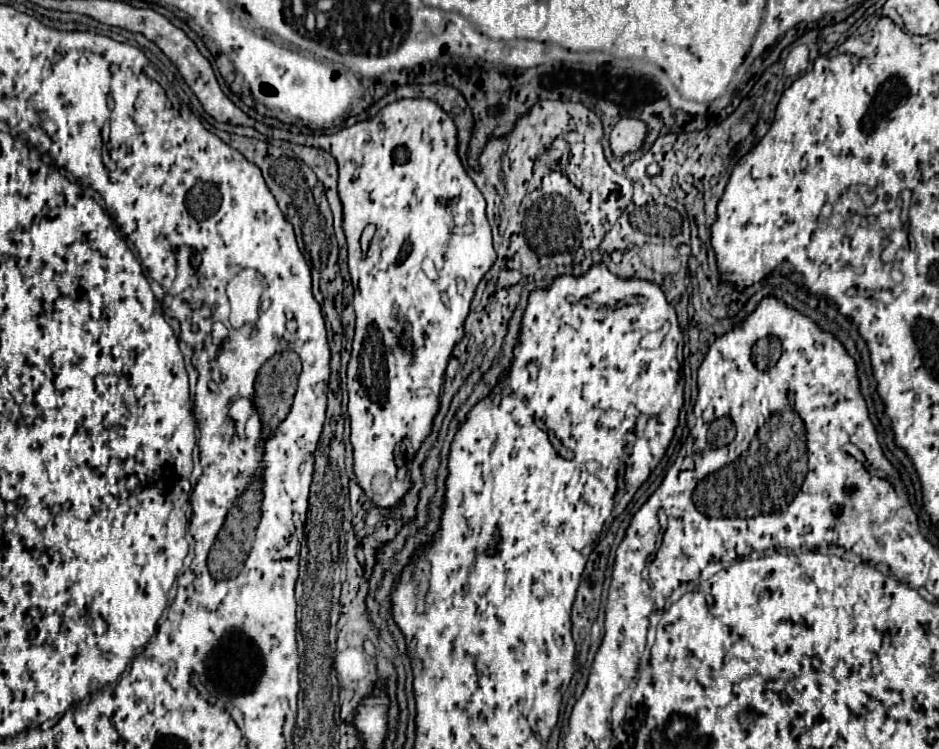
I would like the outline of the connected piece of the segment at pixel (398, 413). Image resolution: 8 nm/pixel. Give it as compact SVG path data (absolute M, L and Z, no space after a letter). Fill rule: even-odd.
M401 99L401 101L395 101L387 107L383 107L375 119L367 119L367 121L357 121L355 125L351 127L345 127L333 135L319 135L319 137L313 137L309 135L307 141L303 141L305 145L309 143L311 147L321 147L325 151L329 151L335 161L337 161L337 167L339 167L339 199L341 199L341 205L343 205L343 231L345 231L345 237L347 237L347 247L349 247L349 273L351 273L351 281L353 281L353 289L355 289L355 297L353 297L353 309L355 309L355 315L357 315L357 327L355 327L355 339L353 339L353 353L351 353L351 361L347 367L347 391L348 391L348 414L351 415L351 445L353 445L353 455L355 455L355 475L357 475L357 481L359 485L363 487L365 495L381 505L381 507L389 507L389 505L395 505L403 493L411 487L411 481L409 481L409 467L407 467L407 457L405 457L405 449L419 449L421 441L429 435L431 431L431 423L433 423L433 417L439 409L439 393L441 393L441 385L443 385L443 373L445 373L445 367L447 367L447 361L449 361L449 355L455 347L455 343L463 337L463 321L469 313L469 305L471 305L471 299L473 299L473 293L475 293L475 287L477 283L481 281L481 277L489 271L489 267L493 265L495 261L495 249L493 249L493 243L491 243L491 227L487 223L487 217L485 217L485 199L481 195L481 191L475 187L475 183L469 179L469 175L465 173L459 157L457 157L457 131L455 131L455 125L453 125L453 119L437 105L433 103L431 99ZM463 223L471 223L473 225L473 233L471 235L451 235L449 229L455 227L455 225L463 225ZM367 225L375 225L375 235L369 243L369 251L363 255L361 253L361 247L359 247L359 239L361 239L361 233ZM429 257L433 259L437 271L439 271L439 279L437 281L429 281L427 275L423 273L421 269L421 261ZM401 317L408 325L408 331L411 332L411 345L413 345L413 351L407 349L407 345L402 345L401 338L402 326L398 318Z

